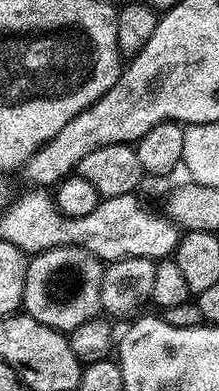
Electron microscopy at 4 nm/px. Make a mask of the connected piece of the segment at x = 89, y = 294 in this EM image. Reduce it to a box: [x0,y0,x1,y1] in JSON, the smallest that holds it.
[23,246,105,334]

